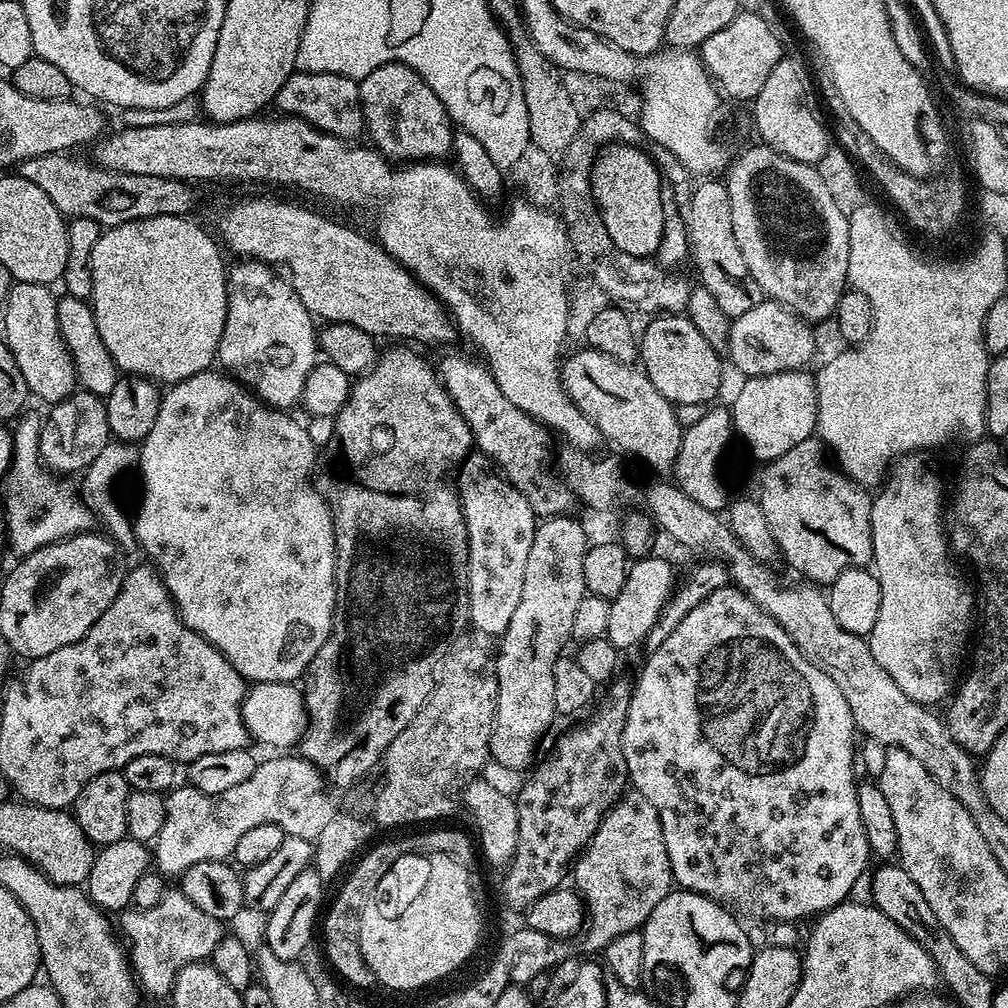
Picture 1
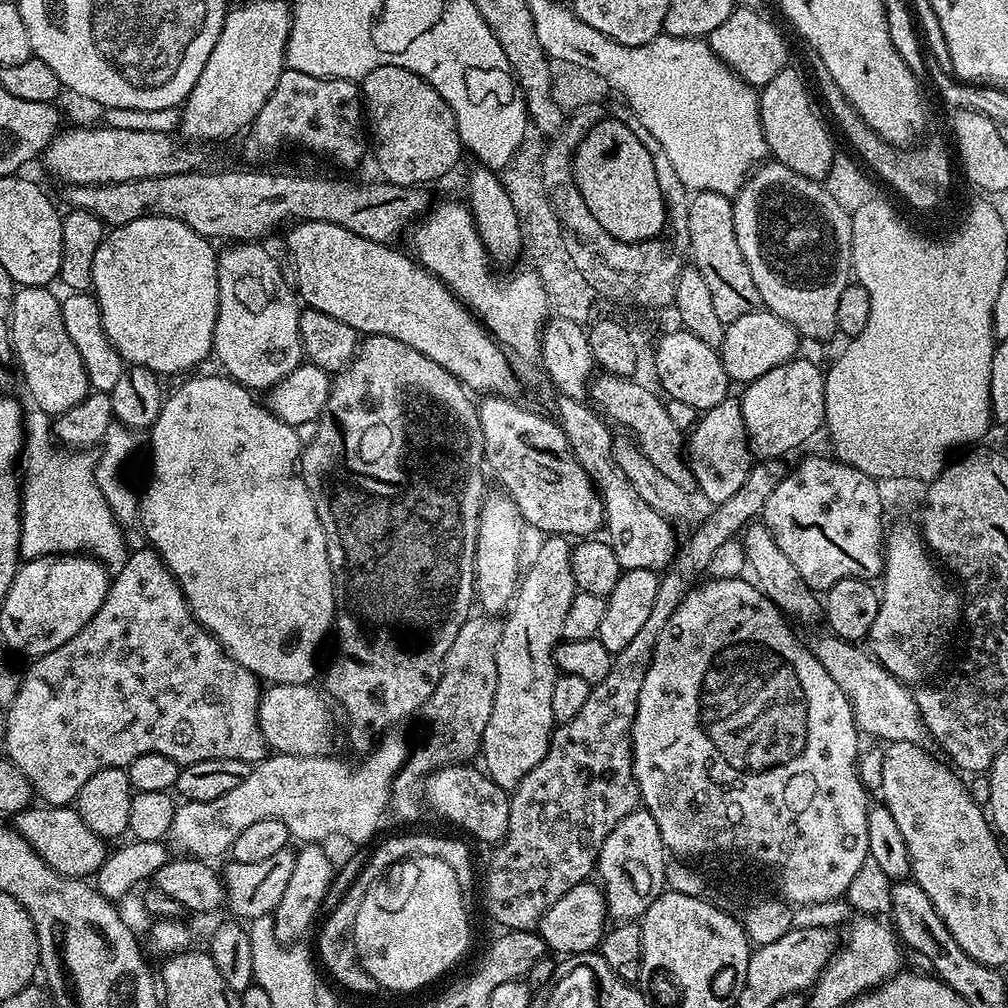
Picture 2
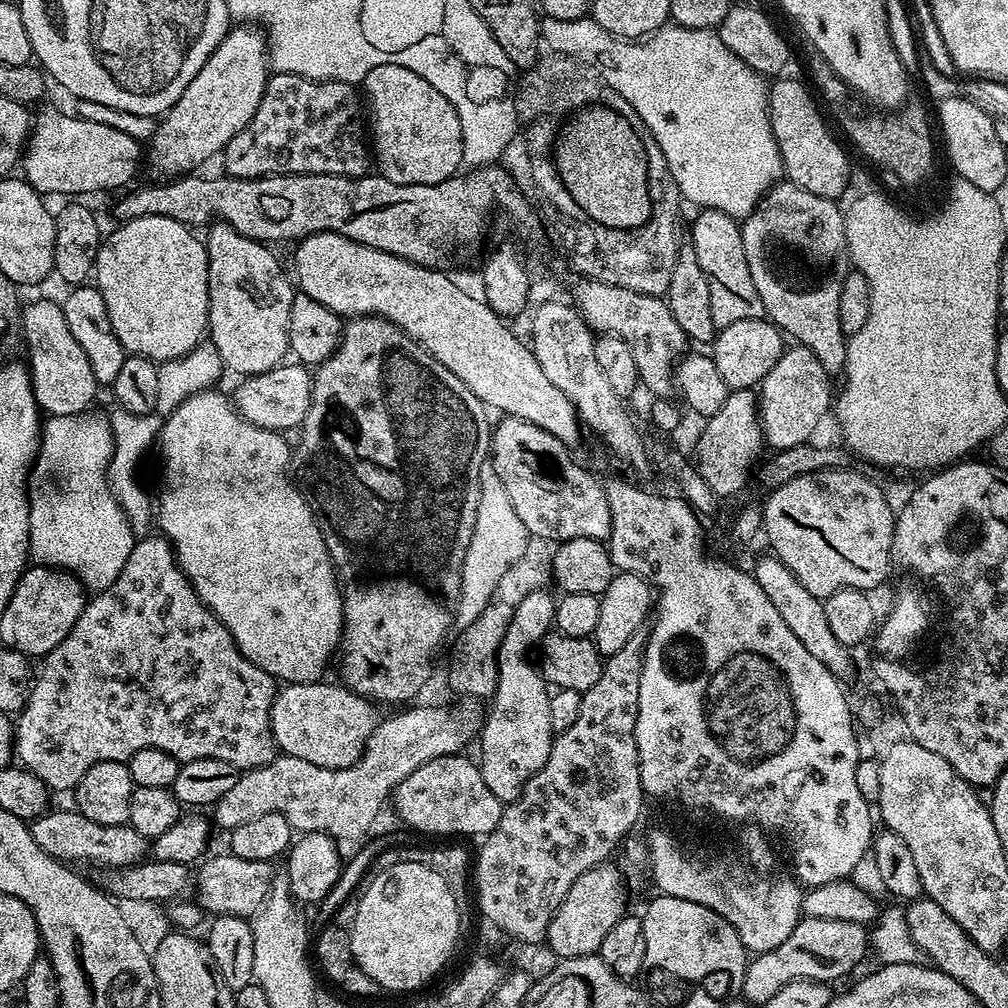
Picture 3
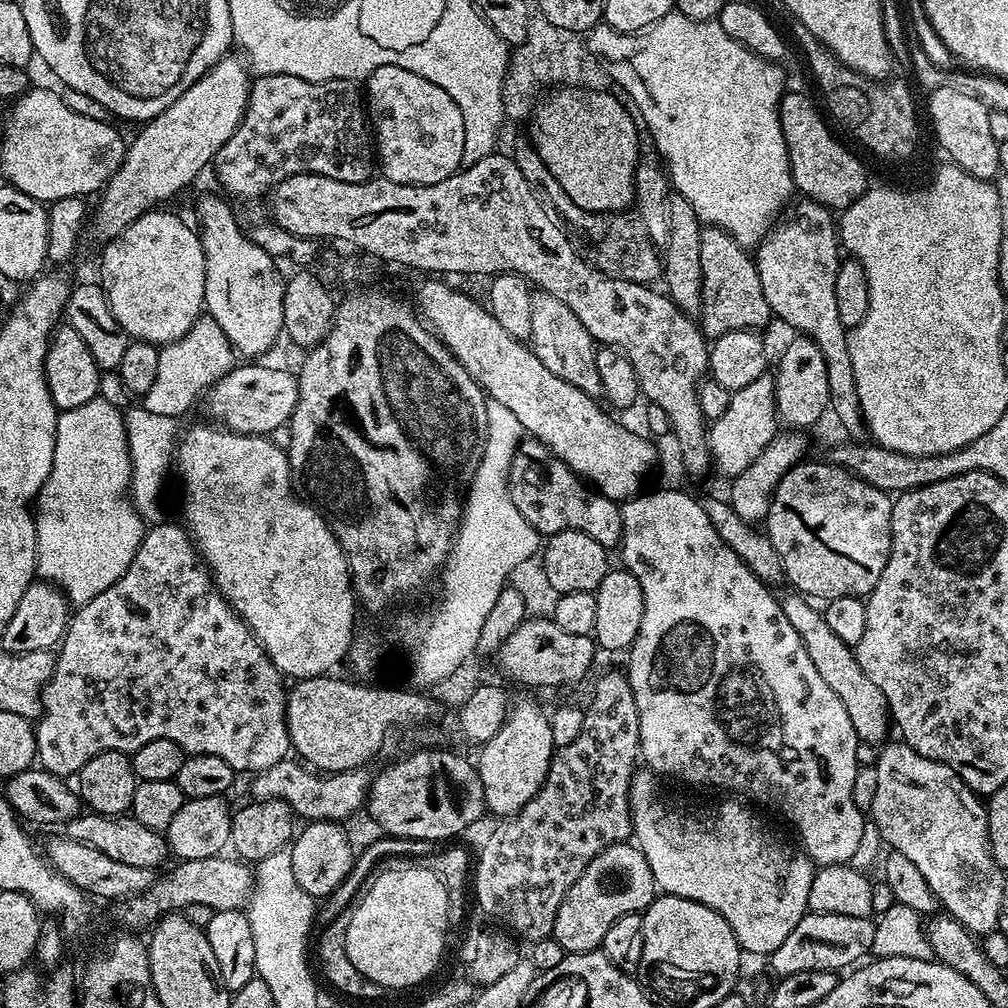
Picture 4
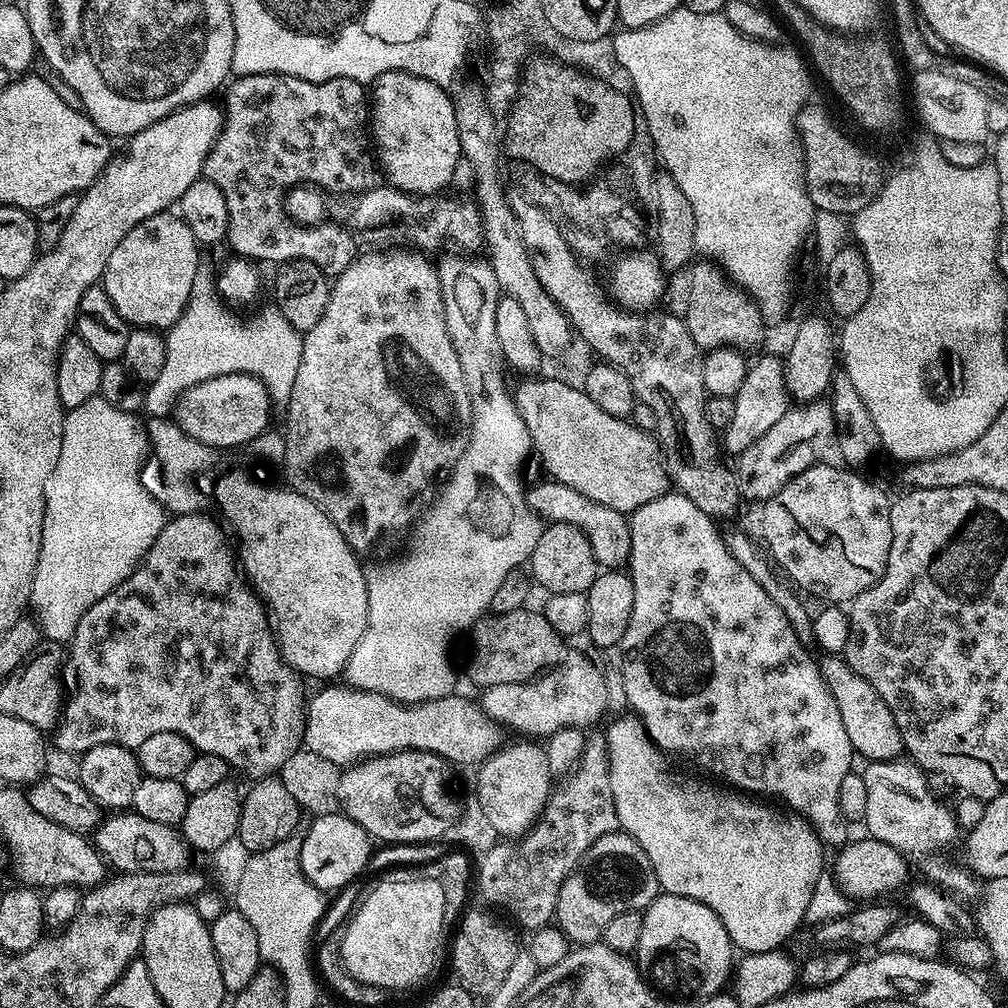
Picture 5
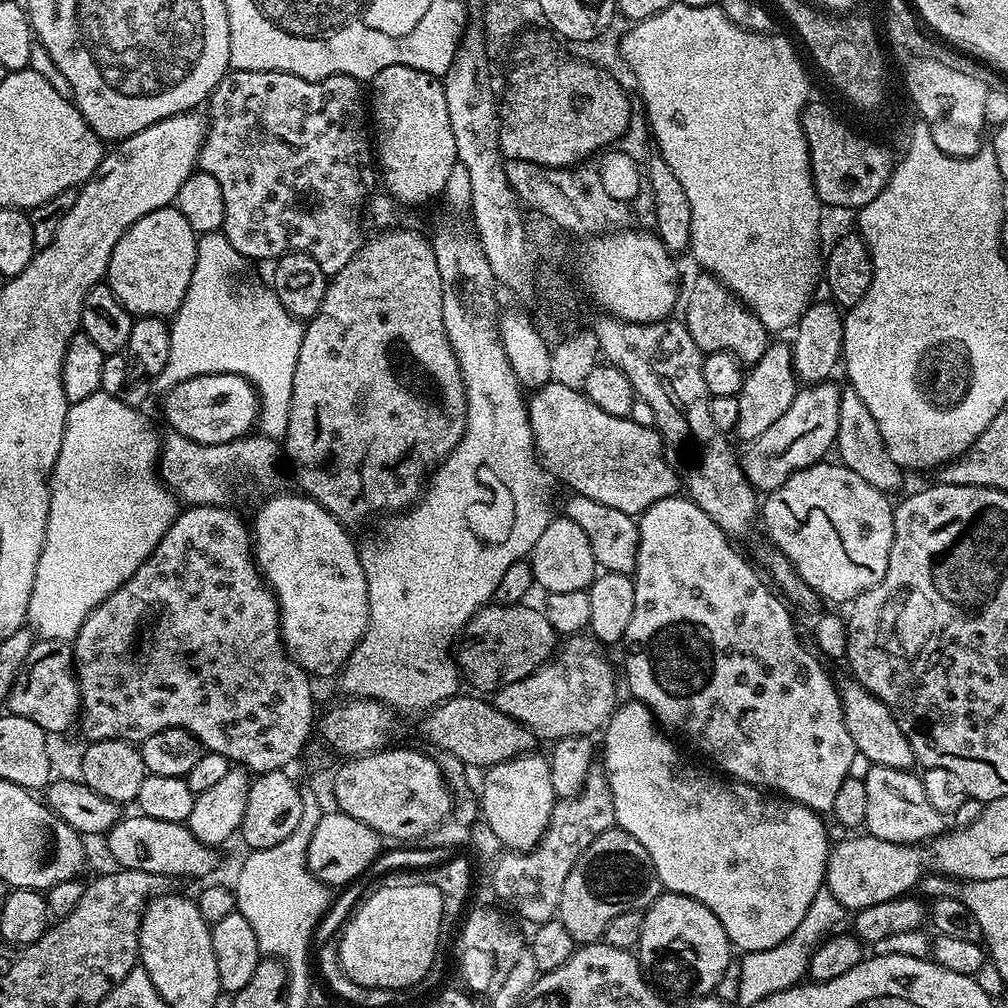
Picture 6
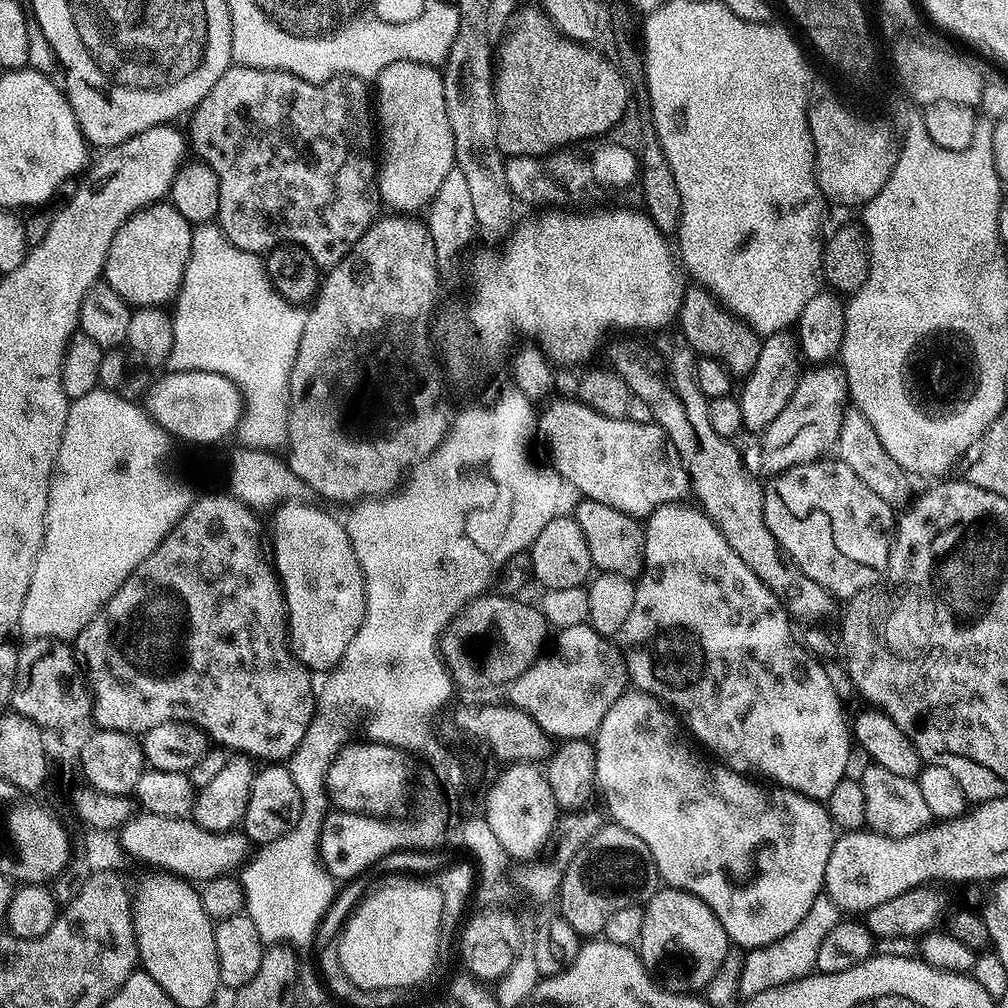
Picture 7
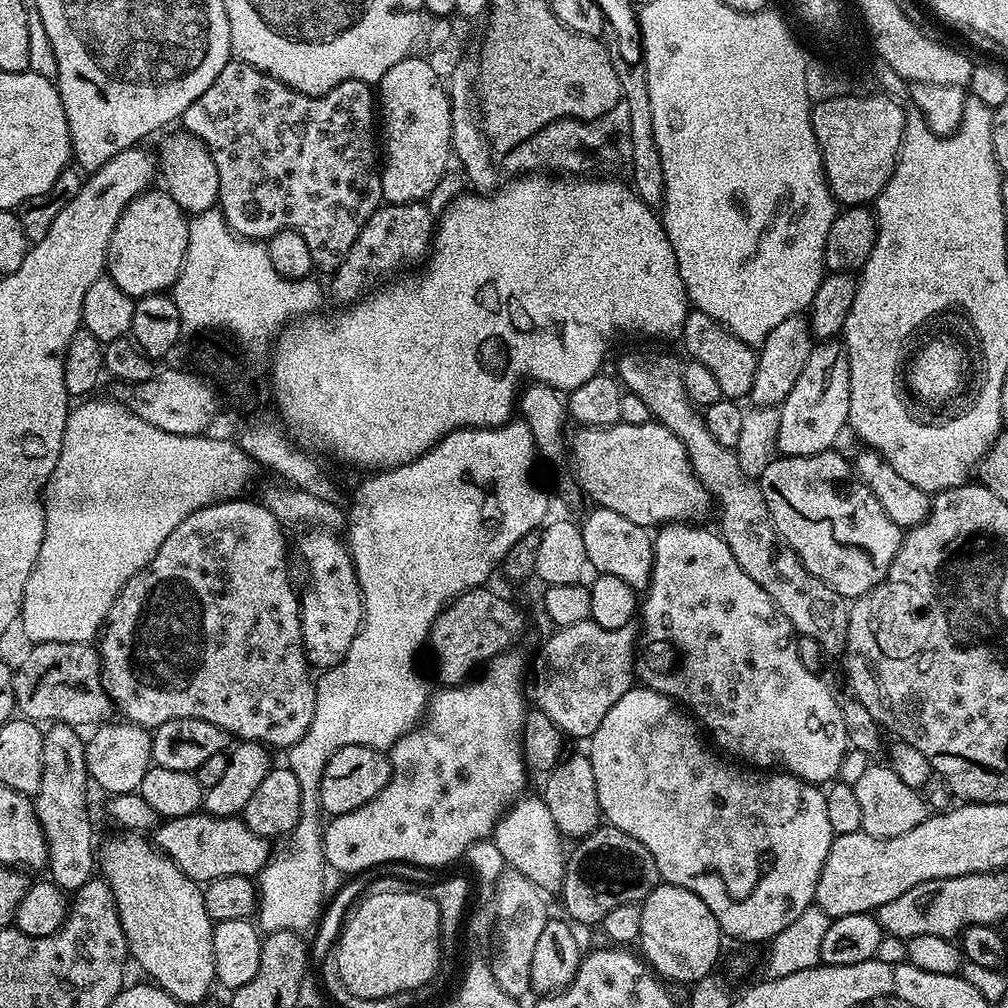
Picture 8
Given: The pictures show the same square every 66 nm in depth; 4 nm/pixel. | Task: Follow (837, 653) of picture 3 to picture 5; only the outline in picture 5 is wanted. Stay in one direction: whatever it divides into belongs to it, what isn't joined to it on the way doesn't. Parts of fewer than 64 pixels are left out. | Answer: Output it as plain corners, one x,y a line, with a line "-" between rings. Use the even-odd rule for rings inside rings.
825,655
818,660
820,673
834,702
838,702
838,714
842,714
842,726
846,729
846,738
850,738
853,753
865,755
870,762
897,759
904,752
902,734
898,722
894,722
894,714
890,714
890,706
882,702
882,694
878,694
862,674
852,669
843,655

